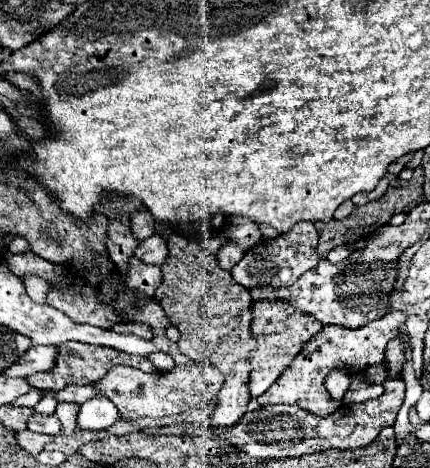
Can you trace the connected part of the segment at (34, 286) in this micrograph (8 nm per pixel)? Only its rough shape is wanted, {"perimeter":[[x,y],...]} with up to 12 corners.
{"perimeter":[[26,276],[28,296],[38,304],[46,304],[46,294],[54,284],[40,276]]}

